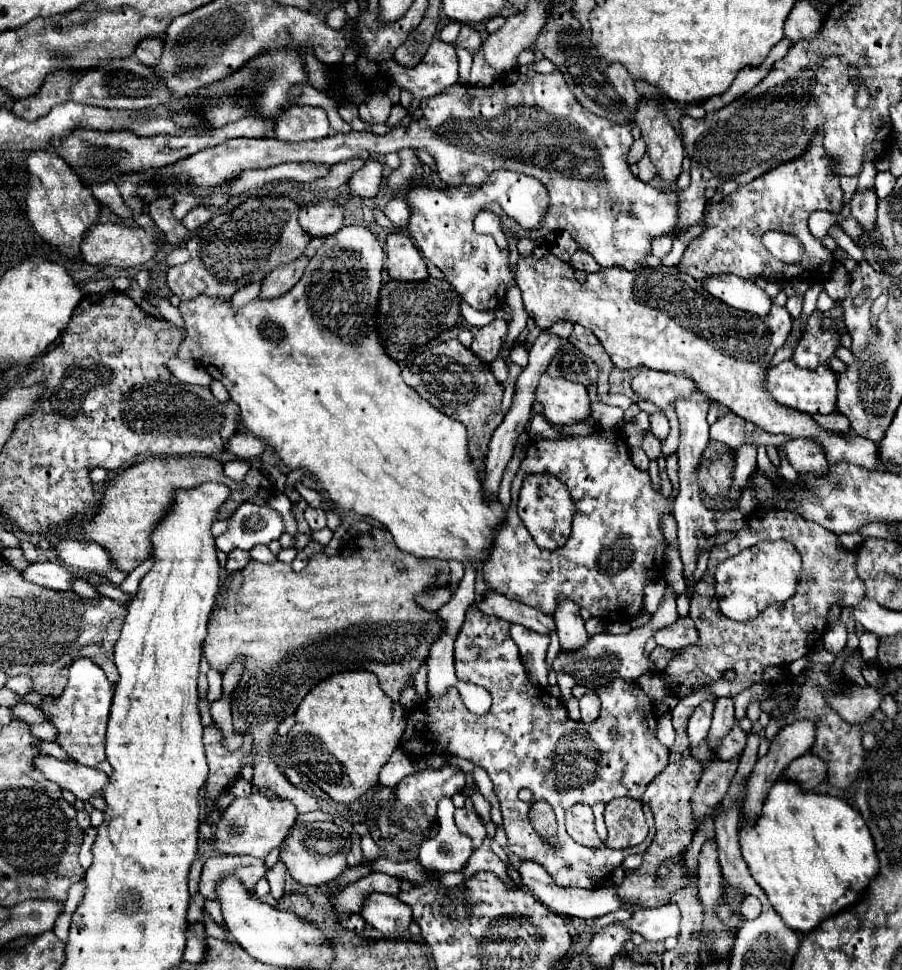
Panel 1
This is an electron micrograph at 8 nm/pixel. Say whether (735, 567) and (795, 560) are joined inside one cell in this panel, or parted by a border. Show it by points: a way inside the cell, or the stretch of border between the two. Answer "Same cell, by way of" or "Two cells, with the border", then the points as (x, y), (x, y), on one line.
Same cell, by way of (744, 569)

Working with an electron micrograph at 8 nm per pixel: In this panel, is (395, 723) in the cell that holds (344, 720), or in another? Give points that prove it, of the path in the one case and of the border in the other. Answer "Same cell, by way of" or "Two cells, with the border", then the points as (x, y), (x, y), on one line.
Same cell, by way of (347, 728), (365, 735)

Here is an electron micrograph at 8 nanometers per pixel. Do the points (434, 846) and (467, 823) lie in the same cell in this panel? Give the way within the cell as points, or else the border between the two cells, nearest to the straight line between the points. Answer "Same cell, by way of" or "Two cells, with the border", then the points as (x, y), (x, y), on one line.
Two cells, with the border (456, 808), (454, 812), (455, 825), (458, 827), (458, 830), (462, 834), (468, 835), (472, 839), (474, 848)

